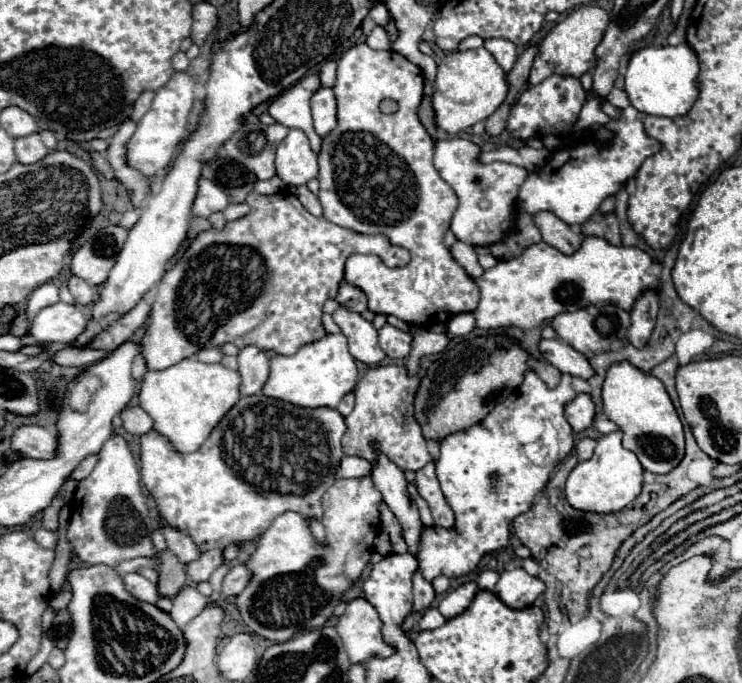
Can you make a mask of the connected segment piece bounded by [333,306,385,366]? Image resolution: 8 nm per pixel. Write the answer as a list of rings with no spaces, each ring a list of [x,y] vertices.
[[[343,306],[333,312],[333,320],[349,340],[349,352],[355,360],[375,366],[385,358],[385,352],[377,344],[377,330],[361,314],[355,314]]]

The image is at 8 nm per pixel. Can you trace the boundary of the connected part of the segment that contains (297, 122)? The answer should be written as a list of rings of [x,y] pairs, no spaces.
[[[311,74],[301,78],[299,82],[295,82],[289,90],[285,90],[283,94],[275,96],[269,102],[269,116],[273,116],[273,120],[277,120],[279,124],[287,126],[287,128],[299,128],[307,134],[311,148],[317,152],[321,146],[321,136],[315,132],[313,128],[313,118],[311,118],[311,110],[309,110],[309,98],[311,94],[321,86],[319,76]]]

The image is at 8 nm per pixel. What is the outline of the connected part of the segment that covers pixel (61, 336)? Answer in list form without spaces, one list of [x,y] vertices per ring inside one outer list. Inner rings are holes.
[[[57,302],[45,306],[35,316],[31,326],[31,336],[43,346],[49,342],[69,344],[77,334],[81,334],[81,330],[85,330],[85,324],[87,316],[75,304]]]

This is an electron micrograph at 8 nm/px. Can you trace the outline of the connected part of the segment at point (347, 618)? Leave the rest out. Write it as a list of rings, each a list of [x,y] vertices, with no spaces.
[[[364,598],[347,602],[345,614],[337,620],[337,632],[345,644],[349,660],[367,662],[375,656],[391,656],[393,648],[383,644],[381,620],[375,608]]]

